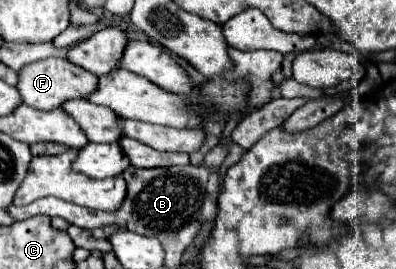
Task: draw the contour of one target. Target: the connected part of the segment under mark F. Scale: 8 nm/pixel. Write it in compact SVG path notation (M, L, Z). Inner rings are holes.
M48 57L48 59L42 59L42 61L22 67L18 71L16 89L20 91L22 101L26 105L30 105L34 109L50 111L50 109L60 107L68 99L84 99L88 93L92 93L96 89L96 83L98 83L96 75L72 65L70 61L66 61L62 57Z

